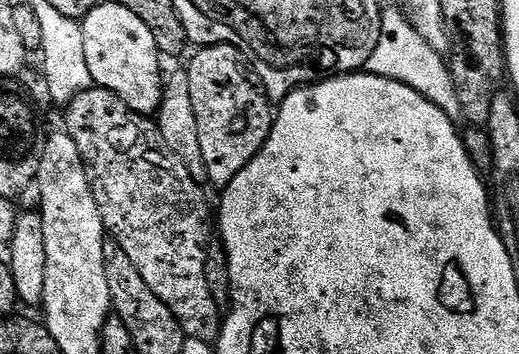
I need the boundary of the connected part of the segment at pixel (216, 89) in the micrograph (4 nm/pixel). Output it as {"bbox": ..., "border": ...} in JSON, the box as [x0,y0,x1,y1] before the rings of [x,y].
{"bbox":[186,44,274,188],"border":[[[217,44],[197,51],[192,63],[186,67],[186,73],[190,80],[194,116],[198,120],[198,144],[202,144],[207,181],[223,188],[232,183],[234,176],[238,176],[238,172],[242,172],[242,168],[246,168],[246,164],[250,164],[252,157],[264,146],[272,131],[274,106],[250,77],[233,46]]]}

